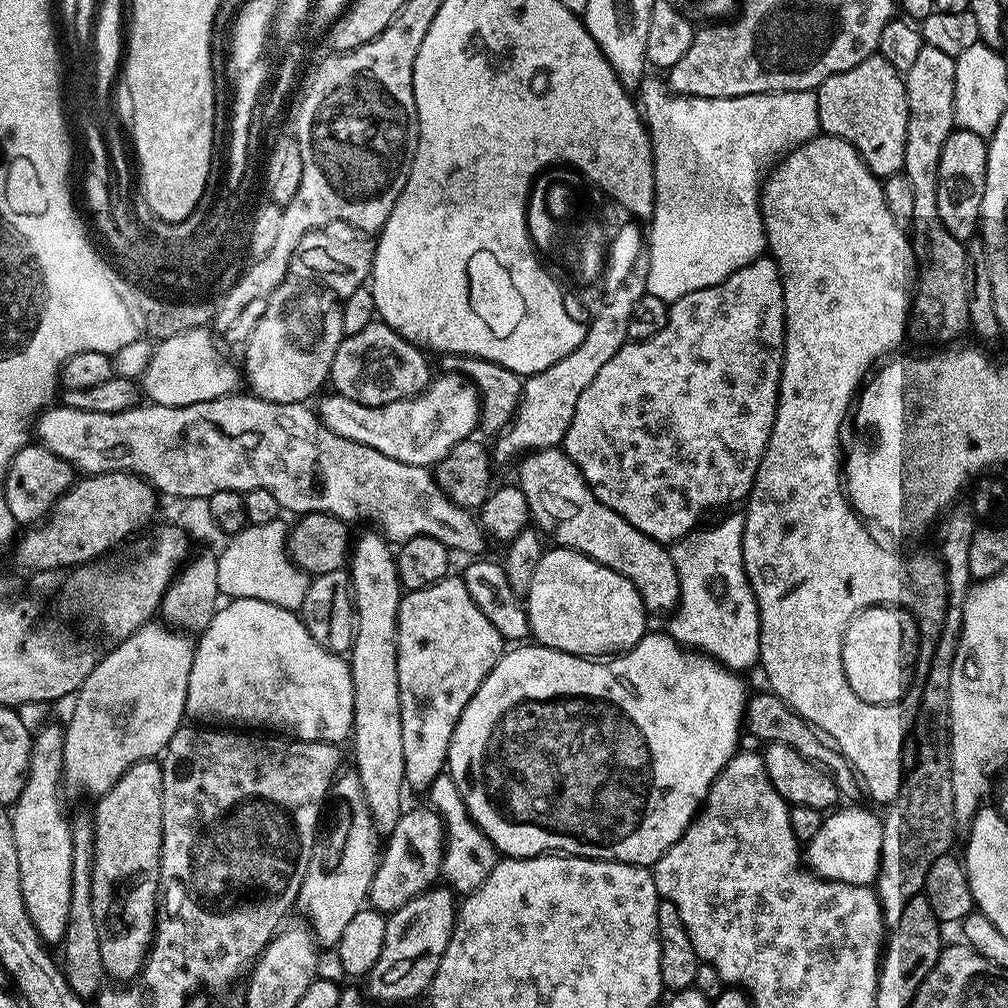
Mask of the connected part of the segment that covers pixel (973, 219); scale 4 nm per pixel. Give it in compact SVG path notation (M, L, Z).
M953 130L950 138L946 138L946 146L942 146L942 158L938 158L938 218L942 218L942 226L954 238L967 242L977 235L987 169L988 140L970 130Z

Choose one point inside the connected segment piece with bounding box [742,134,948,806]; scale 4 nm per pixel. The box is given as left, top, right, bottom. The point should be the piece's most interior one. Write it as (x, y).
(848, 270)

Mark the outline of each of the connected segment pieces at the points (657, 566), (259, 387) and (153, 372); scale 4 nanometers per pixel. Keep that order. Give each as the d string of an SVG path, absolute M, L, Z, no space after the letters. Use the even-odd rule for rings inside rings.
M559 447L540 448L537 452L527 453L518 467L518 483L522 494L526 494L526 502L530 502L535 527L553 545L586 554L591 560L634 582L649 613L668 614L675 609L680 602L680 583L671 551L642 534L642 530L634 530L626 518L603 504L565 452Z
M285 280L274 290L274 294L267 300L265 313L255 323L254 330L244 344L246 356L242 366L245 383L250 386L249 391L260 400L279 404L305 403L329 381L334 356L345 337L339 301L321 289L304 289L298 284L299 281L293 281Z
M207 327L186 330L182 334L163 337L153 350L153 356L142 377L142 392L153 404L162 406L194 406L194 402L210 402L214 398L231 396L242 384L242 372L212 345L214 336Z

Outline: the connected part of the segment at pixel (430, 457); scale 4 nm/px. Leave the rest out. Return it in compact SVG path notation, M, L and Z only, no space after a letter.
M441 373L428 387L410 399L370 407L337 392L324 397L316 413L334 434L370 446L394 461L430 468L437 465L460 441L469 439L479 427L480 402L476 388L459 373Z

